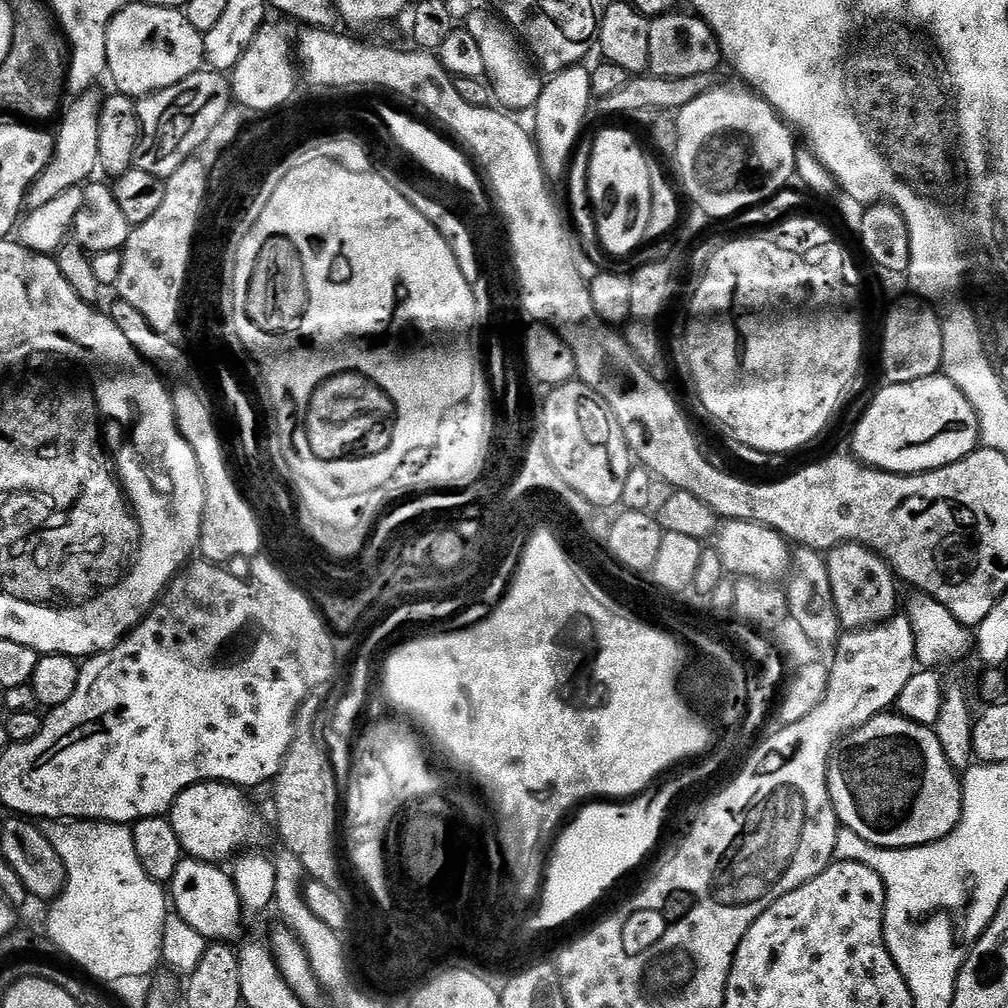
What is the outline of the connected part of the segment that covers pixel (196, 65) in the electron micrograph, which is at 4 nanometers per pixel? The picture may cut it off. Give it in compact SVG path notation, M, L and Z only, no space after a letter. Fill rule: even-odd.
M130 2L108 23L106 34L107 75L122 96L143 98L166 90L205 67L204 38L194 30L178 8L163 8L150 2Z

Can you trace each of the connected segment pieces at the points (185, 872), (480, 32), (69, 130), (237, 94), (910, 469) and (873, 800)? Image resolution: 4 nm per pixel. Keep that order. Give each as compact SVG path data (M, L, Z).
M181 860L170 881L170 904L208 942L232 942L240 932L242 909L231 875L223 867L206 860Z
M473 7L467 18L466 27L469 34L478 42L478 47L482 49L482 59L486 61L486 79L494 90L496 104L504 110L516 110L512 108L532 110L538 102L542 87L541 78L536 77L537 69L526 55L516 33L495 11L485 8Z
M89 90L79 93L72 105L69 103L63 109L60 120L60 133L55 133L56 149L42 174L32 183L32 188L24 200L25 209L44 208L55 202L59 196L67 194L71 188L79 189L85 182L93 179L92 171L97 171L100 159L98 158L98 118L102 103L101 93Z
M266 22L258 30L254 42L250 42L246 54L242 54L238 66L230 73L235 103L254 114L271 114L283 109L296 92L296 76L298 80L293 33L288 33L280 24Z
M937 374L915 382L882 386L871 400L852 436L851 455L865 467L900 475L916 475L945 468L977 451L982 425L969 400L958 390L955 379Z
M881 714L870 718L858 730L854 730L832 753L832 759L828 761L828 789L832 805L836 811L837 821L843 827L854 830L858 838L862 838L867 844L873 844L879 848L917 848L923 844L933 844L942 838L946 838L958 826L962 814L962 780L957 771L948 764L943 753L942 745L938 742L933 729L927 724L915 724L913 720L907 720L899 714Z

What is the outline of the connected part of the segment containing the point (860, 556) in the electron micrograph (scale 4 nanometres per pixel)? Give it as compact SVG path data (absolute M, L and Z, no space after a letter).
M840 544L827 553L826 559L830 590L834 590L834 606L838 610L841 629L873 628L875 624L883 624L897 615L898 580L887 560L877 552L871 552L860 544Z

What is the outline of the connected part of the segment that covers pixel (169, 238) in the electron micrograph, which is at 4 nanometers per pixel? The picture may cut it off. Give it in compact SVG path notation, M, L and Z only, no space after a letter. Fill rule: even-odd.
M193 158L182 162L174 174L164 180L162 206L158 206L146 222L135 225L129 231L122 249L122 268L118 274L118 282L114 285L115 295L119 299L130 302L150 326L159 332L171 333L172 327L182 320L182 305L184 303L184 286L188 282L188 264L192 260L192 246L196 242L196 228L200 224L200 217L204 215L204 200L208 197L208 178L210 168L200 160Z

